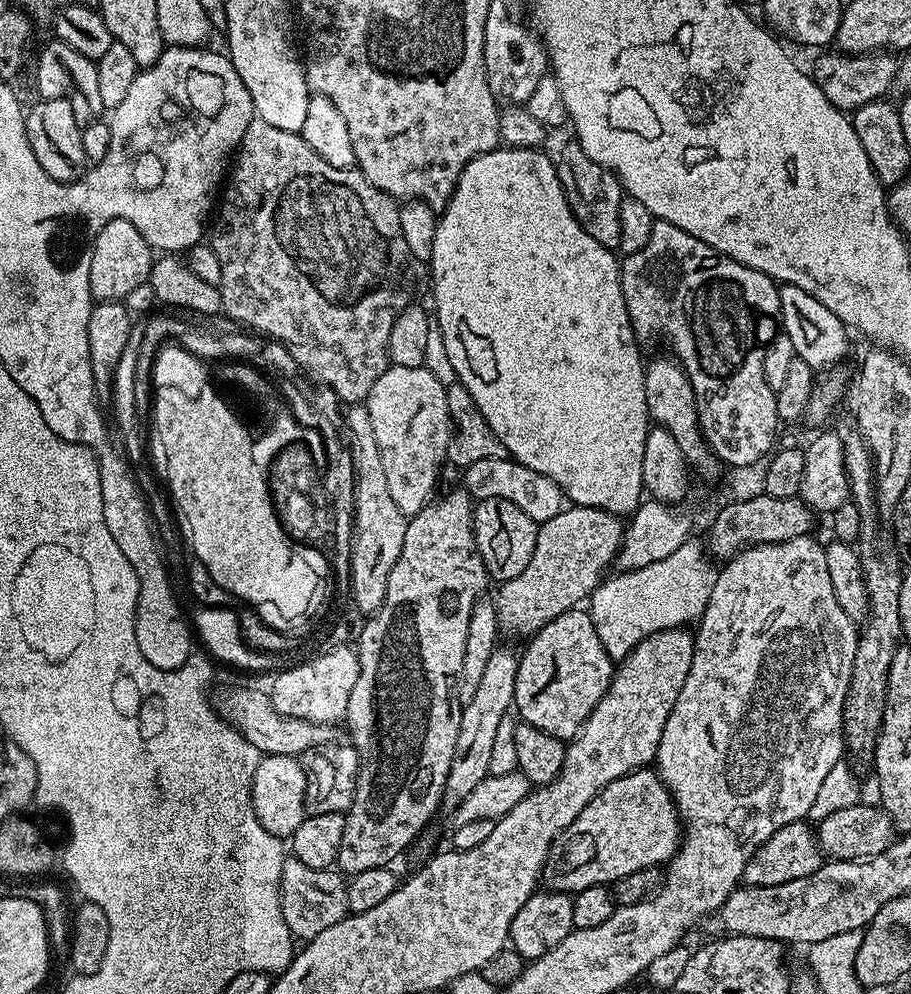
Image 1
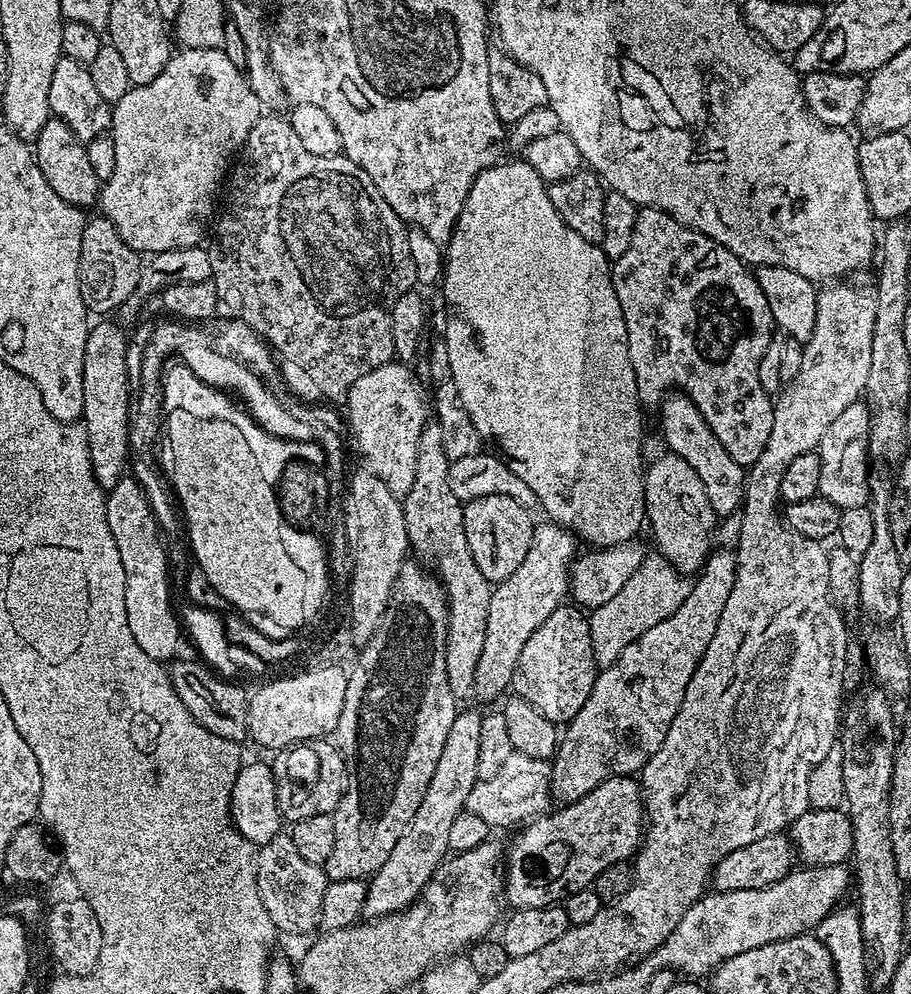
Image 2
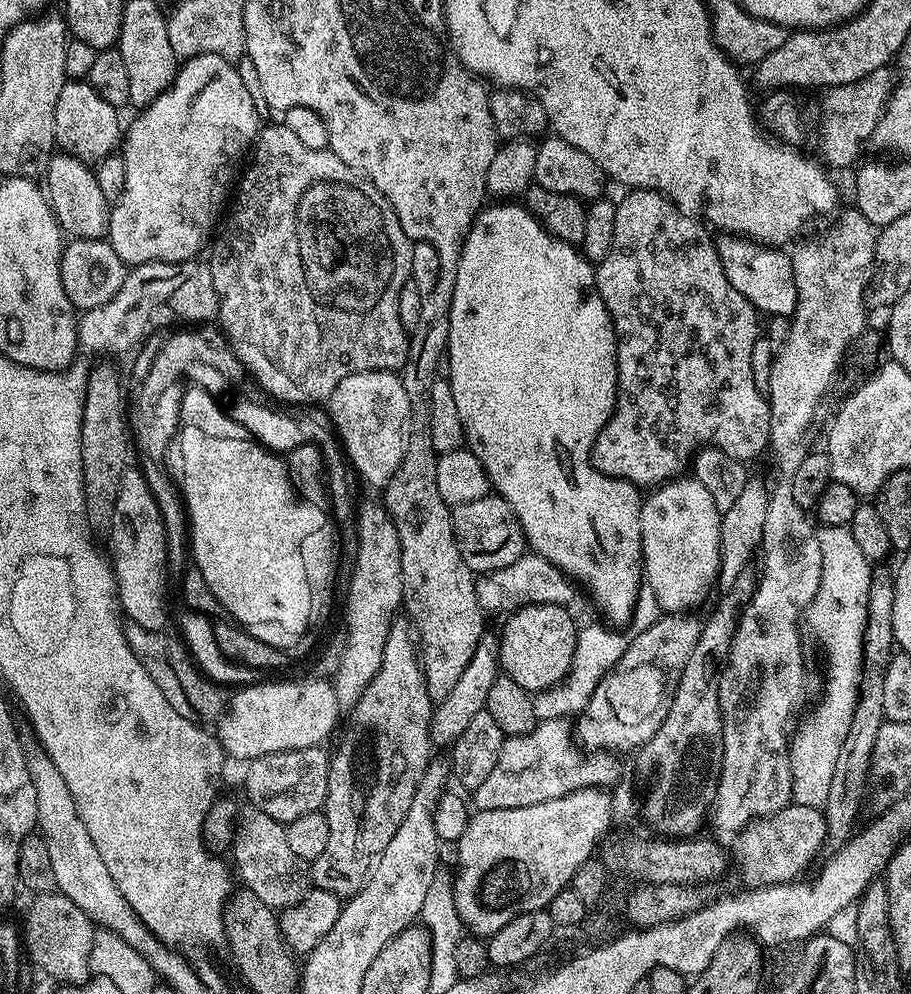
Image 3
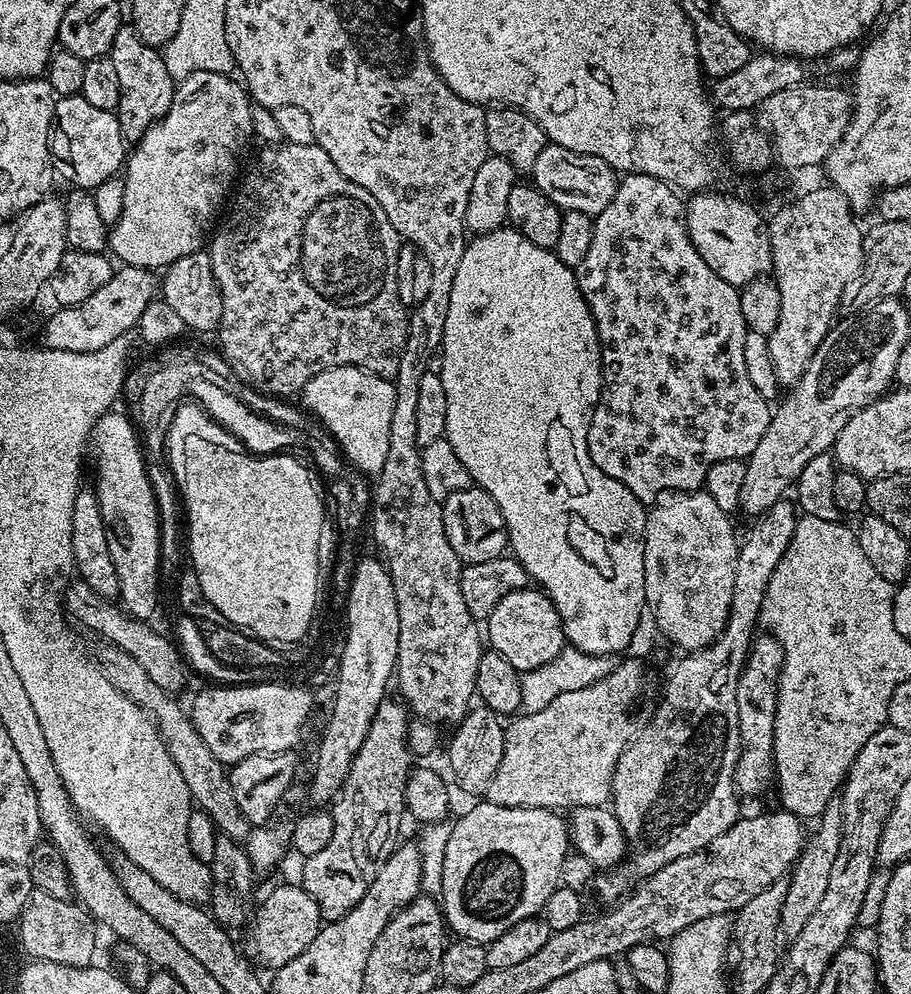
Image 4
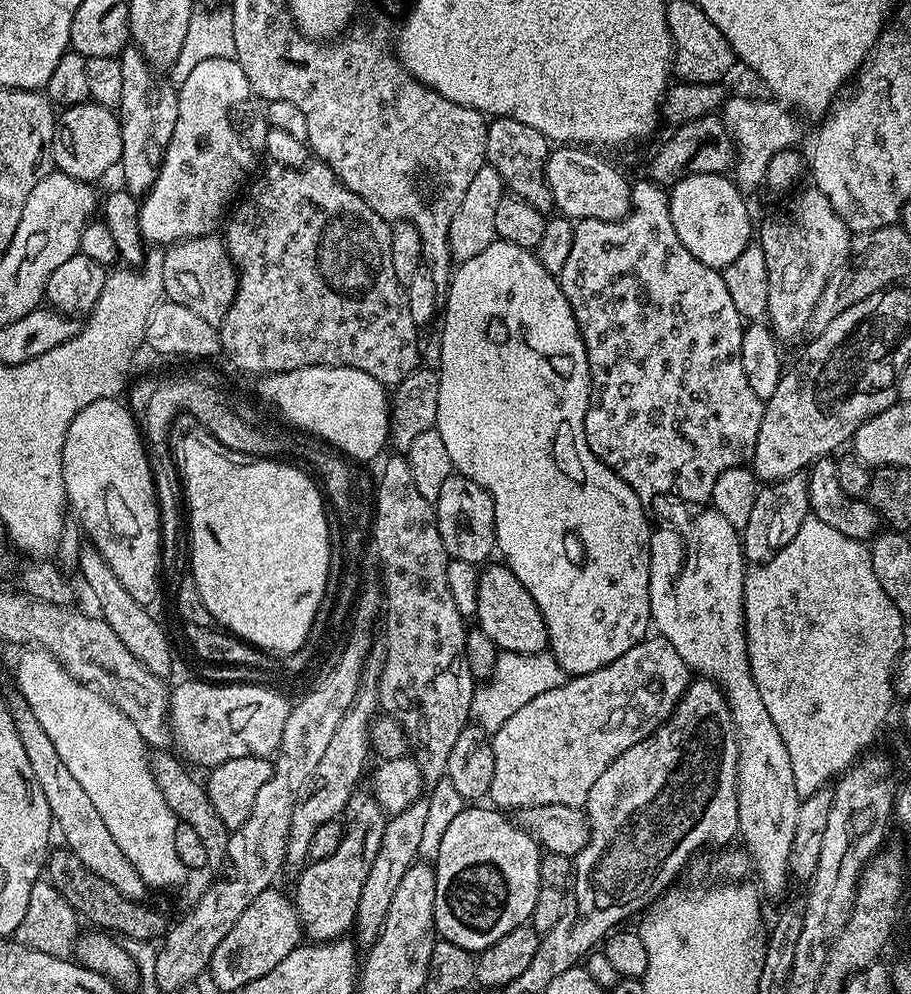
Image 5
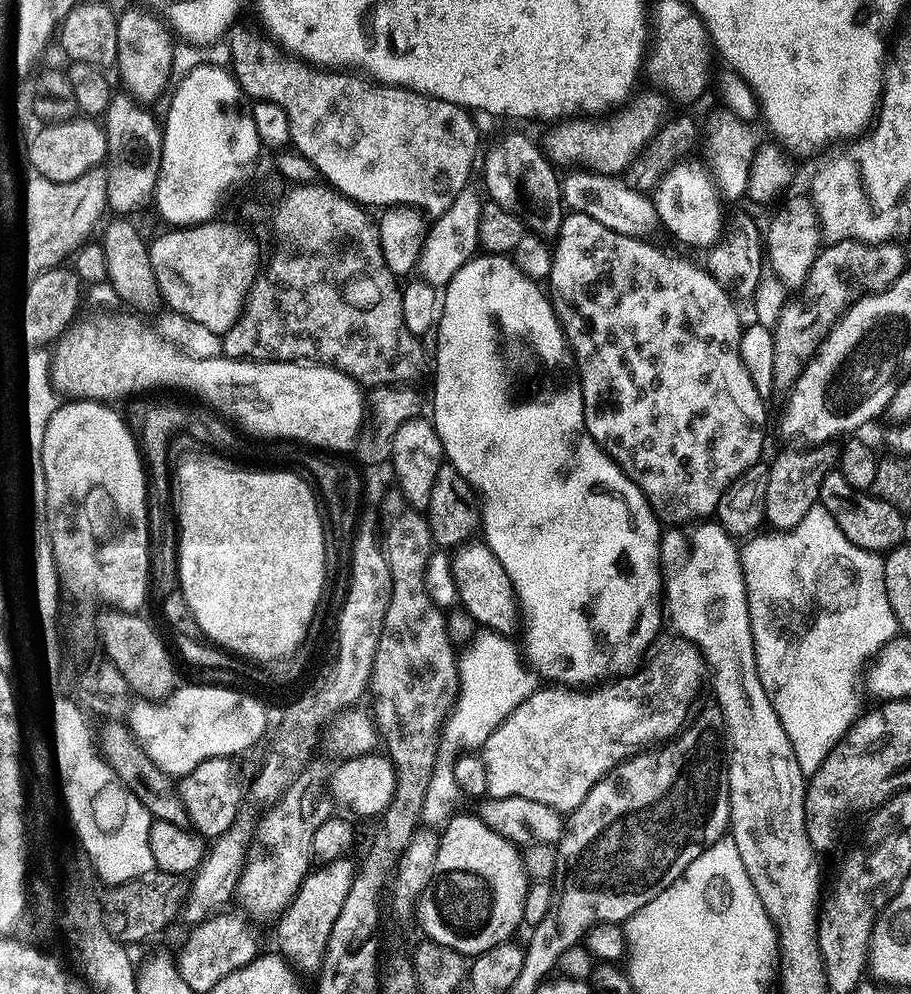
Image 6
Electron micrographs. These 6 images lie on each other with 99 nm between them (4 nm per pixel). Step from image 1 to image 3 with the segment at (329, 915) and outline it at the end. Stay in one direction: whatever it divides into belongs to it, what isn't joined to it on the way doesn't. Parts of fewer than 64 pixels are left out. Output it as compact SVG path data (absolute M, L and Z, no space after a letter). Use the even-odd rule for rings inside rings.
M252 810L248 825L239 829L234 840L235 871L244 879L243 885L257 894L266 906L283 910L294 906L310 890L310 876L305 861L300 860L286 843L286 827L259 810Z

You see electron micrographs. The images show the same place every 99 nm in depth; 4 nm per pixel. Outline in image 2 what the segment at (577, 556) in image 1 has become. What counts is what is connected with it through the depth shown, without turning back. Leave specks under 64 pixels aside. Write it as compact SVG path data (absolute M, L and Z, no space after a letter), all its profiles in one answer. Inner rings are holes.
M551 522L537 523L532 530L530 550L522 558L522 566L504 581L497 583L490 594L490 611L486 613L486 642L482 645L482 658L478 658L474 696L482 703L496 700L512 687L514 670L522 646L554 614L559 604L565 603L570 592L570 569L578 555L578 540L569 529Z

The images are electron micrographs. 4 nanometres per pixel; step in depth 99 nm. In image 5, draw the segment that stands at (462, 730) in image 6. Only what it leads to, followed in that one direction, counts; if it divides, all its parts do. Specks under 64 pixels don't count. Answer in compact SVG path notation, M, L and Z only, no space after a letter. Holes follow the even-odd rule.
M551 651L532 654L500 652L490 669L490 679L473 691L471 715L479 727L495 730L502 726L502 722L506 722L506 718L510 718L510 714L522 710L526 702L538 698L538 694L546 694L546 690L554 690L562 686L565 679L566 674L562 666L558 666Z

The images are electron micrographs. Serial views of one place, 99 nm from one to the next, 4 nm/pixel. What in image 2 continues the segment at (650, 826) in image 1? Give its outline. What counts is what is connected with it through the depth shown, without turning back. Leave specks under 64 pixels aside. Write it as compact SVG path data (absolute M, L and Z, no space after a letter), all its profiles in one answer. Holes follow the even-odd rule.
M632 776L610 778L573 804L557 809L557 812L549 811L525 823L515 833L517 836L512 849L506 852L503 899L507 903L509 900L513 909L559 905L570 894L578 894L578 890L591 888L598 874L606 870L606 866L631 861L640 849L646 827L644 797L639 783Z

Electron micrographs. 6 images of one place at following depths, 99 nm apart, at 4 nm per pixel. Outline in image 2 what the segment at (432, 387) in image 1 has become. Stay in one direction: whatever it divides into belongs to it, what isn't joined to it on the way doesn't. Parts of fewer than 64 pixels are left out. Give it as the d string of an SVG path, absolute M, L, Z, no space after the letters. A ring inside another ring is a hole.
M393 362L362 374L354 386L350 386L346 407L346 424L352 427L352 436L364 455L369 469L386 482L390 494L403 498L414 486L418 466L418 440L422 438L424 425L430 419L430 404L424 401L424 392L404 362Z

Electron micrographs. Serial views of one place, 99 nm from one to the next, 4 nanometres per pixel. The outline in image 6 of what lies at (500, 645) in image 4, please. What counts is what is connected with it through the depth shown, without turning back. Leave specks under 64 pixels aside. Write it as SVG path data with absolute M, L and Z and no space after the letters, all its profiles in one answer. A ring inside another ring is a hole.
M465 542L455 549L452 561L452 583L455 595L460 596L459 603L476 620L481 629L489 632L499 632L501 634L512 634L518 628L518 605L516 603L516 591L510 582L510 574L498 562L498 558L488 549L483 542Z

